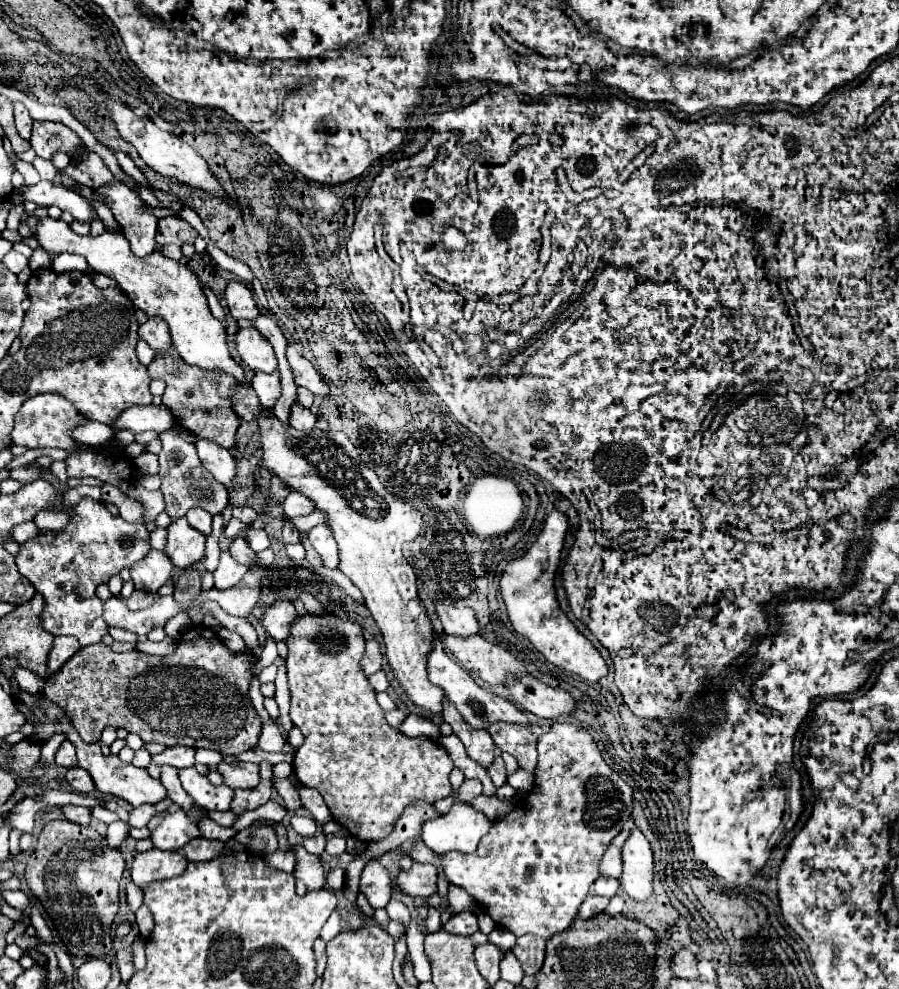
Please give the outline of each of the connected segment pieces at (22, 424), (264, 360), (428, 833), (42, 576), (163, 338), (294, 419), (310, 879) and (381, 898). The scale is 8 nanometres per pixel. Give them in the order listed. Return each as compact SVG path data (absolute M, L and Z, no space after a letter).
M41 393L31 399L27 399L21 409L15 415L15 427L11 433L11 439L15 445L23 445L27 449L39 449L39 447L61 447L61 449L77 449L77 443L71 439L73 427L81 425L85 419L79 415L79 411L69 403L63 395L57 393Z
M241 327L235 335L235 351L239 359L253 371L275 373L277 359L273 355L273 347L255 327Z
M457 797L447 815L423 823L421 839L435 853L473 853L479 845L479 839L489 831L489 827L491 821L483 813L475 811Z
M79 499L77 505L65 507L63 511L69 515L69 521L63 529L51 531L51 529L39 529L39 533L33 539L27 539L21 543L19 553L15 557L19 573L33 583L35 591L43 595L45 609L41 613L41 625L51 635L73 635L79 639L81 647L99 643L101 637L107 633L107 623L103 619L103 605L93 605L95 589L101 583L107 583L111 575L117 575L123 567L131 567L133 563L141 561L149 553L149 531L143 523L129 523L121 517L113 517L101 501L95 499Z
M149 319L145 325L139 327L139 337L155 351L165 353L171 347L171 335L169 327L163 319Z
M293 403L291 413L289 413L289 423L297 429L297 431L311 431L315 427L315 413L311 409L301 407L299 403Z
M301 845L293 847L297 865L295 865L295 879L297 879L297 895L305 895L307 891L321 889L325 885L325 869L321 859L313 853L307 853Z
M369 861L361 873L361 893L373 909L381 909L391 899L393 885L389 885L389 871L377 861Z

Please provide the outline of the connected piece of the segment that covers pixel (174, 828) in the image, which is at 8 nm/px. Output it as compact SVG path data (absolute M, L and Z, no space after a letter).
M181 809L165 815L165 819L151 831L151 841L161 851L177 851L197 837L201 837L199 825L191 821Z

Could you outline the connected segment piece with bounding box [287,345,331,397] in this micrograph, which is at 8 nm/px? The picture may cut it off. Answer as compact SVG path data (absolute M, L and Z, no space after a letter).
M295 345L287 347L287 359L291 363L291 369L293 369L297 385L307 387L315 397L329 397L329 393L331 393L329 387L323 383L323 379L317 373L317 369L303 355L299 355Z

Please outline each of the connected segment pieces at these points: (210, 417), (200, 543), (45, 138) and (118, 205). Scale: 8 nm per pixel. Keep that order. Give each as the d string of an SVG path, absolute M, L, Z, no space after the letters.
M171 347L165 355L157 355L155 361L147 367L151 379L163 379L167 389L163 393L163 405L173 413L175 421L187 427L197 437L211 439L225 449L235 445L235 433L239 427L239 419L229 403L229 393L233 381L227 375L219 375L217 371L203 371L199 367L189 367L177 351Z
M185 517L173 521L167 529L167 547L165 553L169 555L171 563L179 569L187 569L199 563L205 557L205 535L197 533Z
M33 121L33 133L29 143L35 149L35 153L41 155L43 159L51 159L53 153L57 151L76 158L83 154L86 147L77 137L77 133L73 133L63 123L53 121Z
M109 181L99 187L103 203L113 211L113 217L123 227L123 235L131 243L131 251L139 257L153 253L157 217L147 209L141 197L123 181Z

